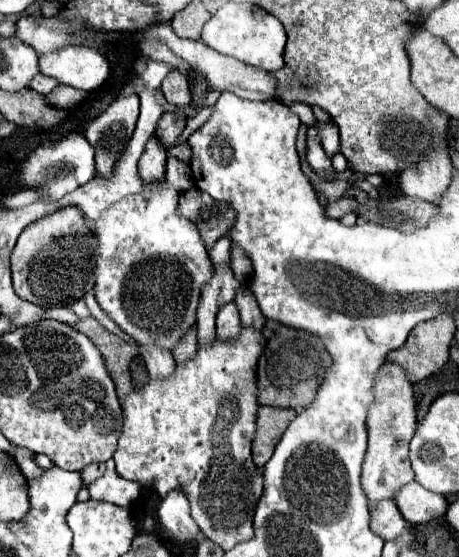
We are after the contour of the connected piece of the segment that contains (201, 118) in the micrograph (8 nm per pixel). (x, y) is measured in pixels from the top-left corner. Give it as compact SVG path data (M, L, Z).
M209 106L198 110L196 115L187 121L186 127L183 130L182 135L178 138L177 143L181 143L181 140L182 144L184 142L186 143L189 136L199 129L204 122L206 122L206 120L208 120L212 110L214 110L214 106Z

